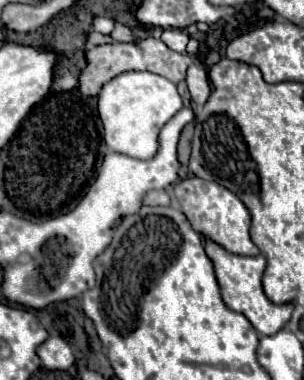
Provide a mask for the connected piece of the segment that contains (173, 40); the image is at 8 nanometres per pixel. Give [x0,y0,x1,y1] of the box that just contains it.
[162,29,190,53]

